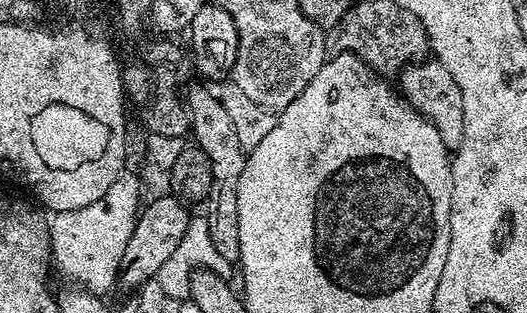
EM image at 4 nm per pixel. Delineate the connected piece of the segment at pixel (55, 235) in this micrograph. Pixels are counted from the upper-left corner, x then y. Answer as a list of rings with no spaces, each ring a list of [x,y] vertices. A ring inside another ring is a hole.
[[[104,199],[79,207],[76,211],[60,211],[49,219],[49,251],[56,263],[75,283],[80,283],[92,296],[102,296],[102,291],[117,283],[121,271],[123,250],[135,228],[140,205],[119,207],[119,199],[111,199],[107,207]]]

